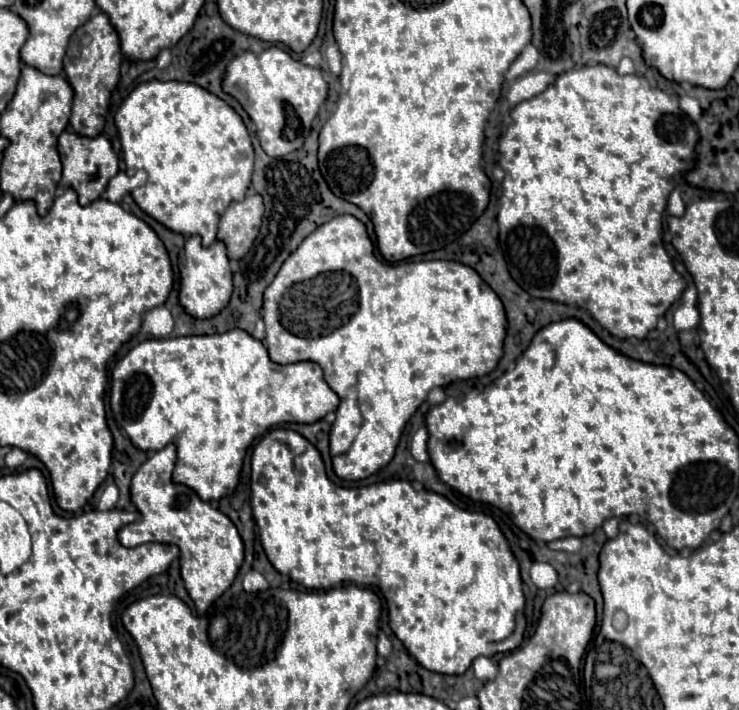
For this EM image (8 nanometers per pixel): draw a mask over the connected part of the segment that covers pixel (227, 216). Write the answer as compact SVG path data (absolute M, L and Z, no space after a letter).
M248 194L242 202L230 204L220 218L218 240L228 248L232 260L240 260L254 244L264 214L264 202L260 194Z

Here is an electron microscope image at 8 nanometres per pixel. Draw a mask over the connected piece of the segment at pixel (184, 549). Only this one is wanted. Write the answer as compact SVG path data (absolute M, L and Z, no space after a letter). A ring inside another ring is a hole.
M170 442L166 448L154 452L132 478L130 494L132 502L142 514L140 522L126 524L118 538L126 548L134 548L146 542L176 544L180 548L180 572L184 586L196 604L198 615L205 615L216 598L220 598L234 582L238 568L244 562L244 542L234 522L204 502L192 488L172 482L176 458L176 444Z

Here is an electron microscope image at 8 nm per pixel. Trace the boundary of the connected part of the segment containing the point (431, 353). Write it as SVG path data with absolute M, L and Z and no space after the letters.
M342 214L332 218L330 222L318 226L310 236L304 238L304 242L286 258L280 272L276 274L274 282L264 292L264 306L262 306L262 318L266 322L266 348L272 362L278 364L292 364L302 360L312 360L322 366L324 380L328 386L340 396L340 406L336 410L336 422L330 430L330 454L334 472L342 480L362 480L370 474L378 472L382 466L386 466L396 452L398 440L402 436L402 430L410 416L416 412L416 408L426 400L428 392L436 386L448 386L454 380L466 380L484 376L490 370L496 368L498 360L502 358L504 350L504 338L506 338L506 314L502 300L496 296L496 292L474 272L474 268L464 266L454 260L420 260L420 262L402 262L402 264L384 264L374 256L374 244L368 236L366 226L350 216Z

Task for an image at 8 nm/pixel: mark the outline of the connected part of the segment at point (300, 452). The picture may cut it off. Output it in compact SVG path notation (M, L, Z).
M274 428L262 440L256 444L252 454L252 512L254 520L260 528L260 540L264 546L264 552L272 566L290 576L292 580L300 582L306 588L312 590L328 590L334 588L340 582L354 582L360 586L378 588L386 600L390 610L390 628L392 632L404 642L410 656L414 656L424 668L440 674L464 674L474 658L478 656L494 656L498 652L510 652L520 646L524 632L526 632L526 598L522 592L522 578L520 578L520 566L514 558L502 530L494 522L492 516L484 512L468 512L458 506L454 506L448 498L432 492L432 490L414 490L408 480L392 480L392 482L380 482L372 486L360 486L360 488L342 488L328 480L324 460L316 446L312 446L302 434L288 430L288 428Z

